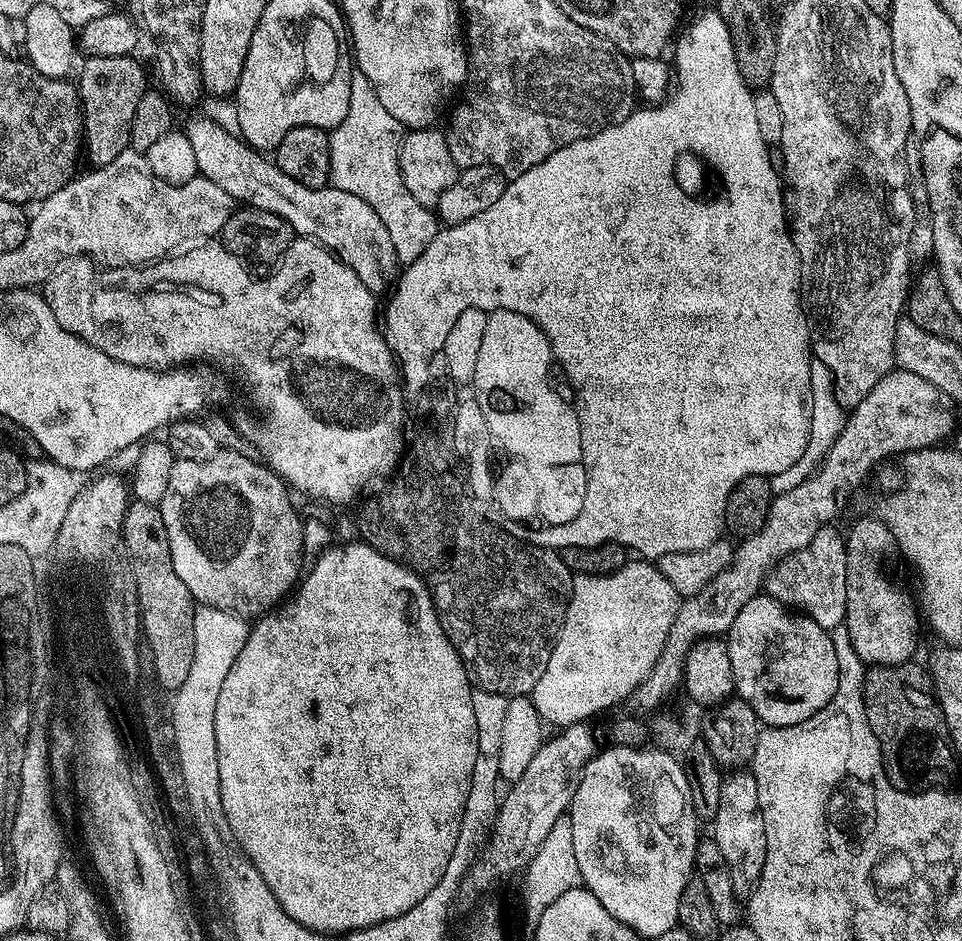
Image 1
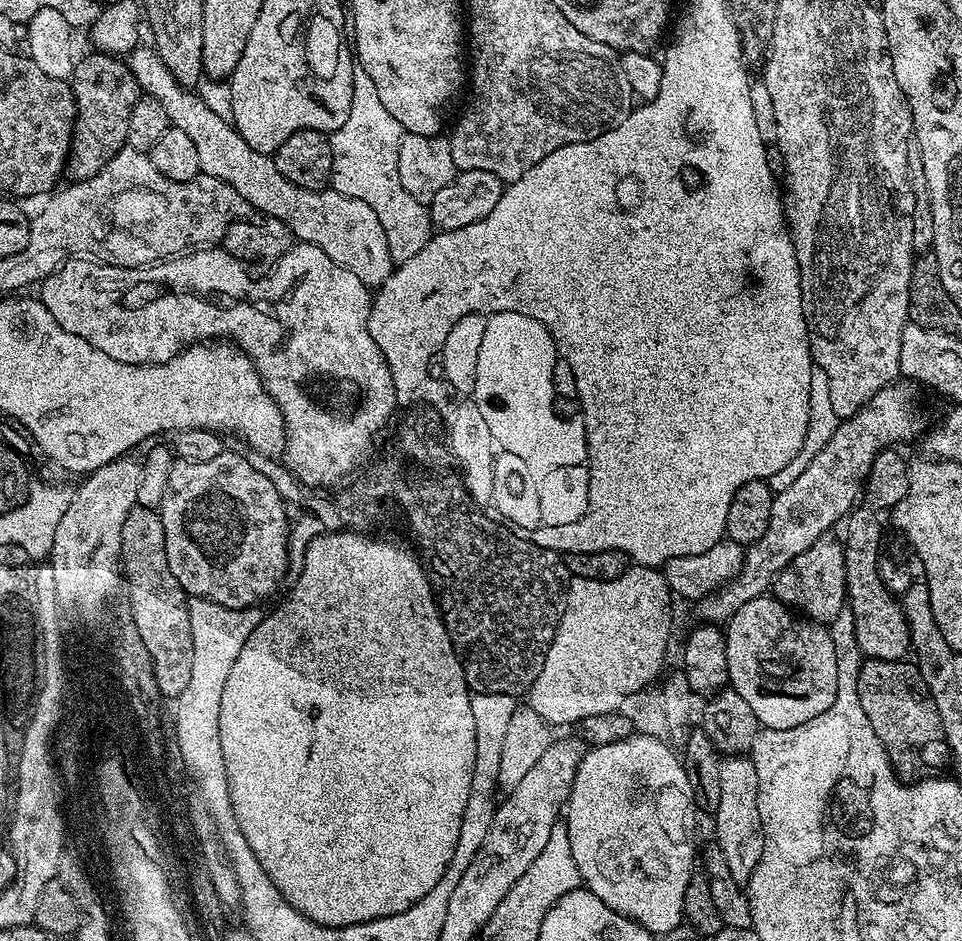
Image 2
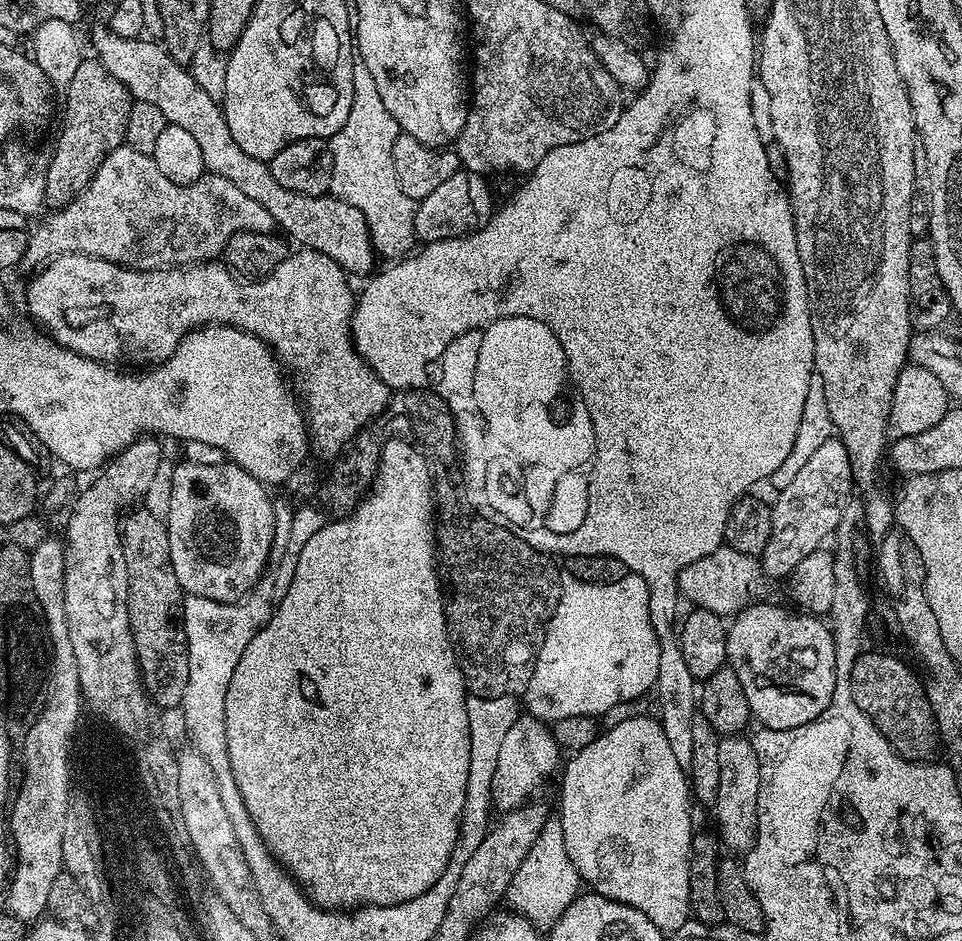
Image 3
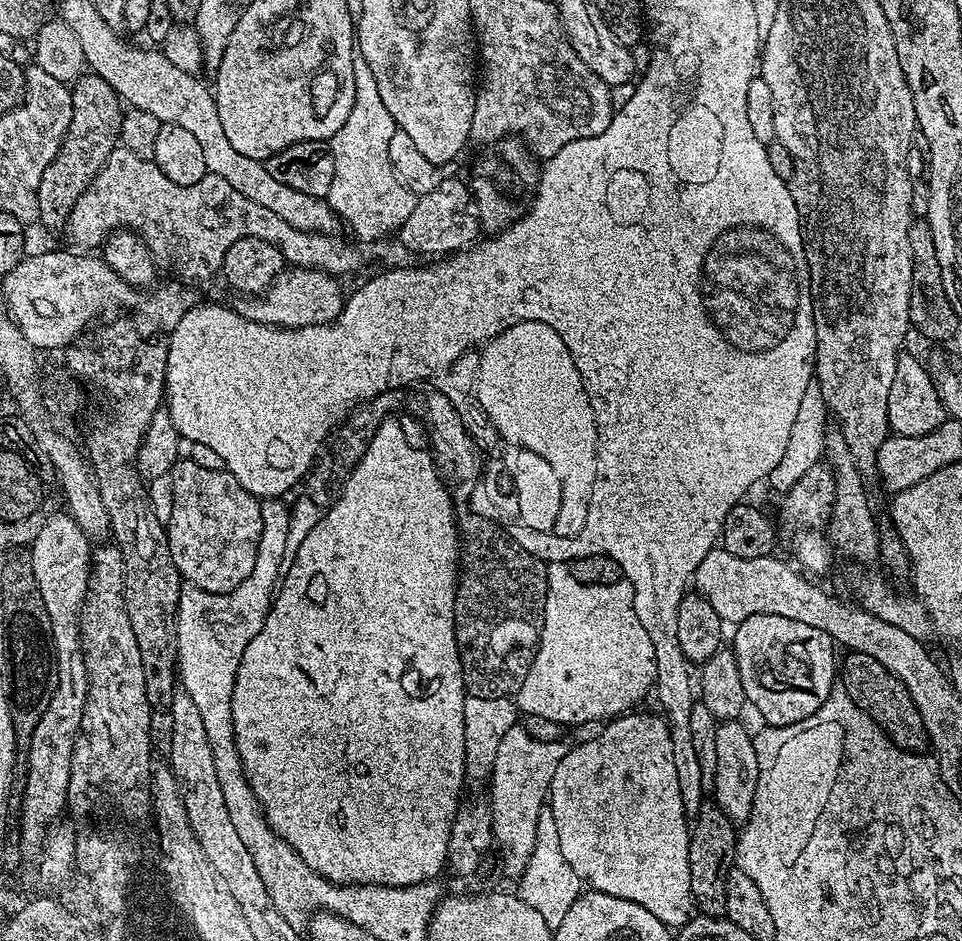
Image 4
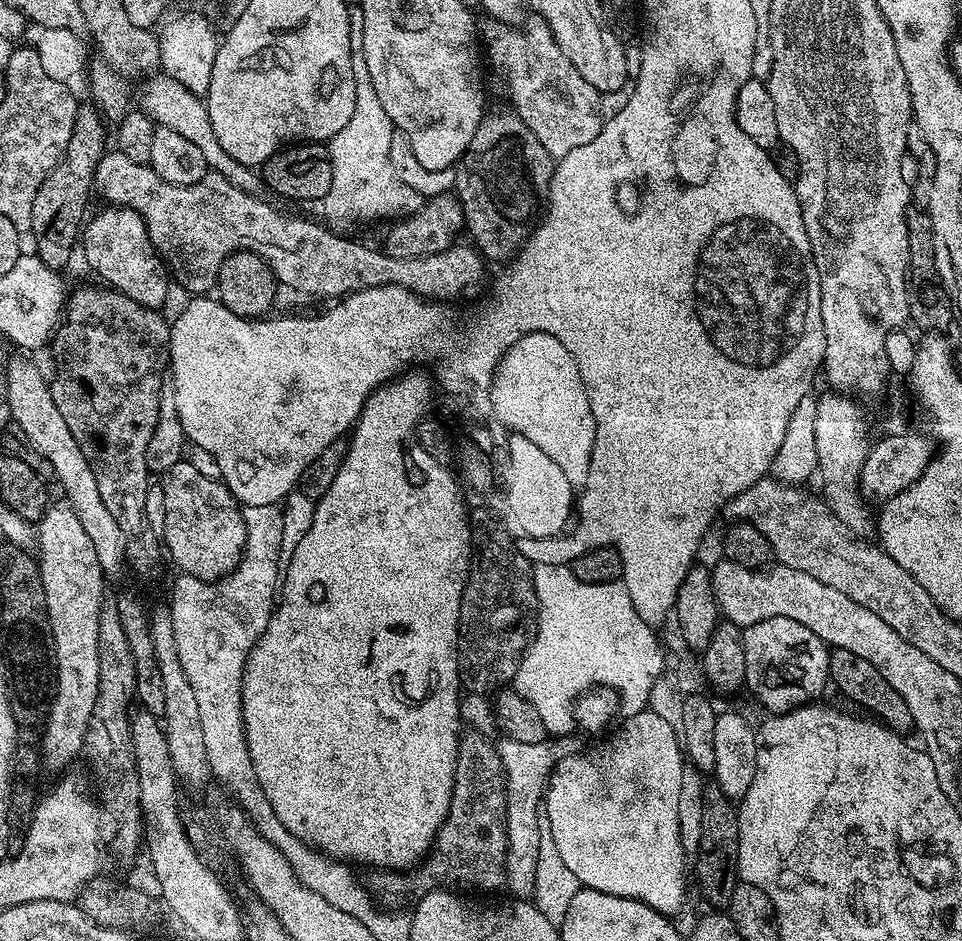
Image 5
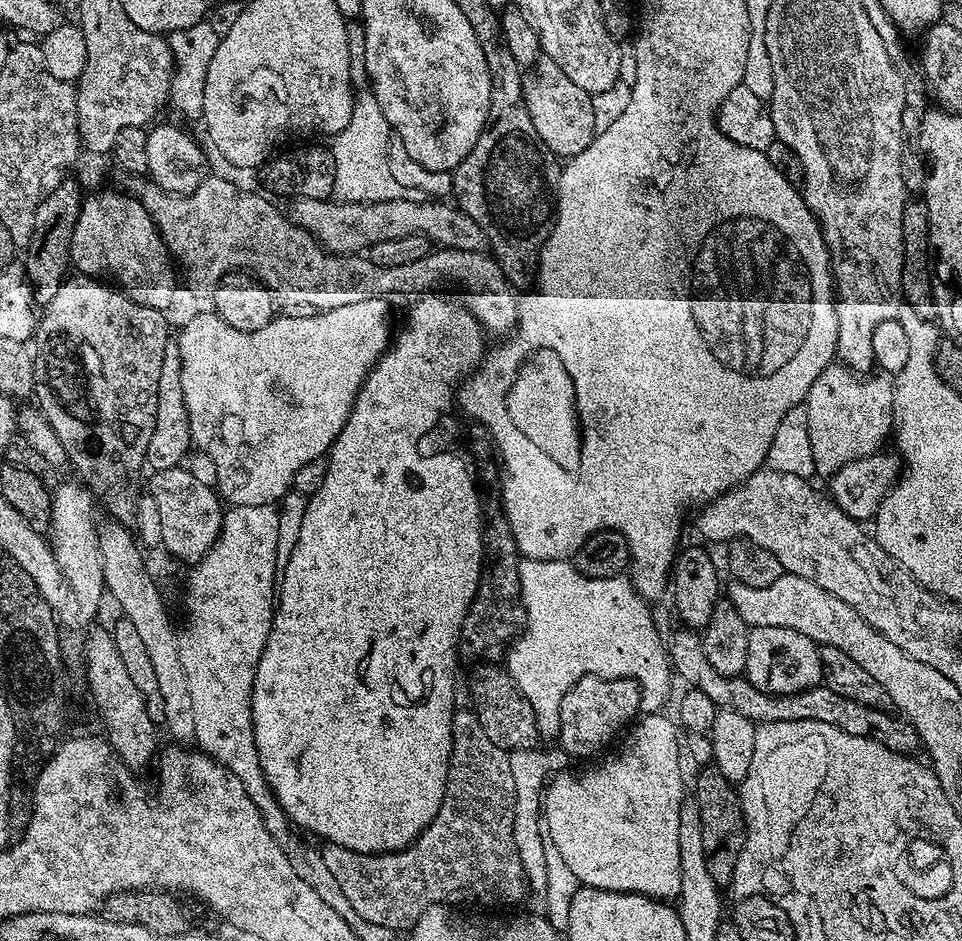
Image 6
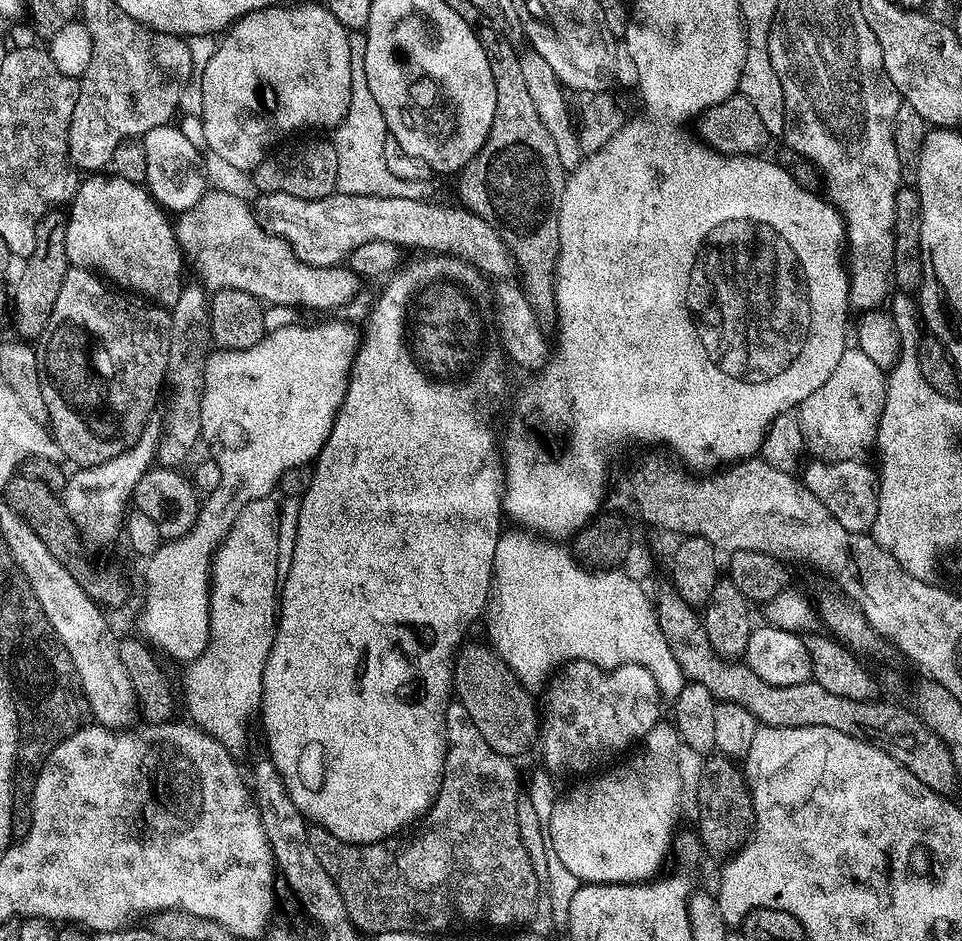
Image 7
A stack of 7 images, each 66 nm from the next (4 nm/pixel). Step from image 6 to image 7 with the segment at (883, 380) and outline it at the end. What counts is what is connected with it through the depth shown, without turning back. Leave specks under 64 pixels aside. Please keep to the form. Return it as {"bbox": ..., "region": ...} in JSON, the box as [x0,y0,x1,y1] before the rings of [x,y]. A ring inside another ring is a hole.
{"bbox":[798,347,888,448],"region":[[[845,347],[838,366],[834,366],[834,374],[814,390],[816,396],[810,394],[812,400],[805,399],[808,408],[798,408],[800,428],[802,431],[808,428],[804,436],[812,436],[810,444],[816,444],[816,448],[860,448],[860,444],[868,444],[868,440],[876,444],[877,439],[872,437],[872,424],[880,424],[876,421],[876,412],[883,412],[880,400],[886,402],[888,382],[880,384],[884,374],[886,372],[858,347]]]}

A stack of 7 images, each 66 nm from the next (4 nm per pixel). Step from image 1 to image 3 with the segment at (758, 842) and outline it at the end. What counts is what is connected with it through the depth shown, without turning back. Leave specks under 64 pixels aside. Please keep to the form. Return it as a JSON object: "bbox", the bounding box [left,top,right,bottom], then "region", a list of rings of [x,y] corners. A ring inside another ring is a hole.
{"bbox":[714,734,760,853],"region":[[[728,734],[718,742],[718,798],[714,805],[719,839],[732,852],[747,853],[756,840],[760,763],[751,739],[744,734]]]}

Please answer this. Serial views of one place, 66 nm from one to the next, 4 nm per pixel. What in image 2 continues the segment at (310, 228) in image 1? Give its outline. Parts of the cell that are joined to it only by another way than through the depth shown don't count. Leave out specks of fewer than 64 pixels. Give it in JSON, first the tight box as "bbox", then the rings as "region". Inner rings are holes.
{"bbox":[126,46,394,290],"region":[[[138,46],[131,52],[126,60],[127,66],[140,84],[141,93],[158,98],[158,102],[162,102],[162,107],[166,109],[168,115],[169,125],[186,130],[187,136],[193,140],[194,146],[198,150],[198,162],[203,175],[218,178],[229,184],[234,190],[238,190],[238,194],[242,194],[249,209],[265,216],[278,218],[290,229],[297,241],[318,246],[330,259],[338,262],[338,266],[350,270],[350,274],[358,277],[369,290],[379,288],[386,282],[386,278],[390,278],[394,261],[390,254],[390,246],[386,242],[386,232],[382,230],[382,222],[378,222],[378,214],[374,214],[374,210],[370,210],[370,206],[366,206],[366,202],[331,190],[322,192],[302,190],[298,186],[294,186],[294,182],[282,178],[282,174],[278,174],[275,159],[269,153],[259,152],[246,146],[246,142],[242,138],[242,134],[238,134],[235,124],[218,118],[209,107],[203,104],[202,98],[197,96],[195,91],[183,88],[176,81],[174,74],[170,74],[170,70],[164,65],[156,51],[151,47],[144,47]]]}

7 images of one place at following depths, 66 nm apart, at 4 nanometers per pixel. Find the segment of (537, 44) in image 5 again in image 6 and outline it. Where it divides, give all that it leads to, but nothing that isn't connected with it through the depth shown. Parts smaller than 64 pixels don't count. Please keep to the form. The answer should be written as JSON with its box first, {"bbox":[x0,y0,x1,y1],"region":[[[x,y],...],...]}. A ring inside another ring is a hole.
{"bbox":[524,63,598,158],"region":[[[541,63],[535,72],[536,77],[532,81],[529,79],[524,85],[524,101],[530,110],[534,130],[538,130],[542,142],[550,146],[557,158],[571,158],[582,154],[582,150],[592,144],[598,131],[596,108],[592,105],[593,93],[582,90],[582,86],[574,86],[574,82],[566,78],[557,64]]]}

